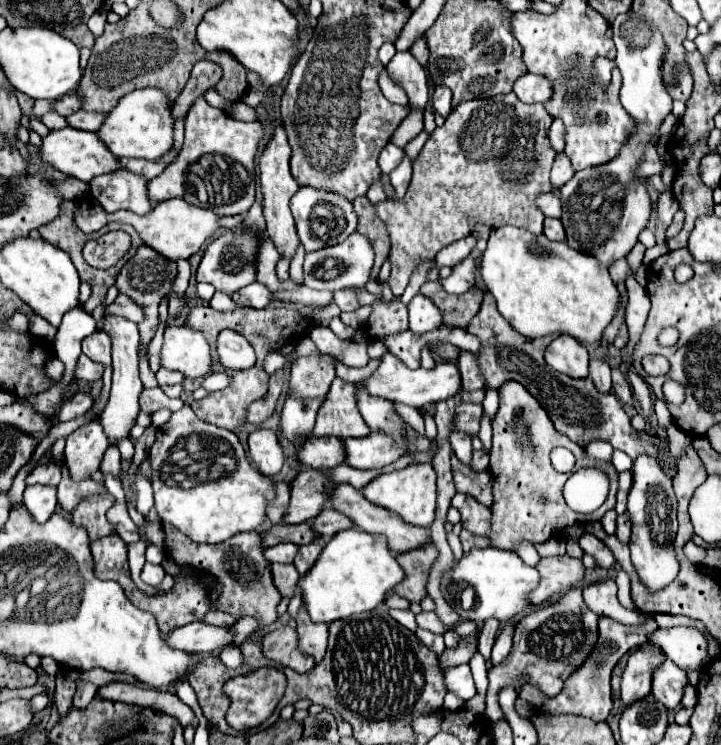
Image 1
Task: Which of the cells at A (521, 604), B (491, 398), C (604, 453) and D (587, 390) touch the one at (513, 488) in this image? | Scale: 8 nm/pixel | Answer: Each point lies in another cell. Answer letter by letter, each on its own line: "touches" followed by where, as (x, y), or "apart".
A: touches (501, 548)
B: touches (498, 405)
C: touches (593, 458)
D: touches (544, 410)

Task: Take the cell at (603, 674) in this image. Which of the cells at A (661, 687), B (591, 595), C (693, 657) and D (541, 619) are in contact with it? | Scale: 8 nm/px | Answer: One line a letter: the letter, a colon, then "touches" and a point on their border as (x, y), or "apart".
A: apart
B: touches (624, 623)
C: touches (650, 633)
D: touches (572, 671)

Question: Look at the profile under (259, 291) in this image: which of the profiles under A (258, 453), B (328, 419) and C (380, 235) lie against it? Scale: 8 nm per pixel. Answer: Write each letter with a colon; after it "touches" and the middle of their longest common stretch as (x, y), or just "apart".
A: apart
B: apart
C: apart

